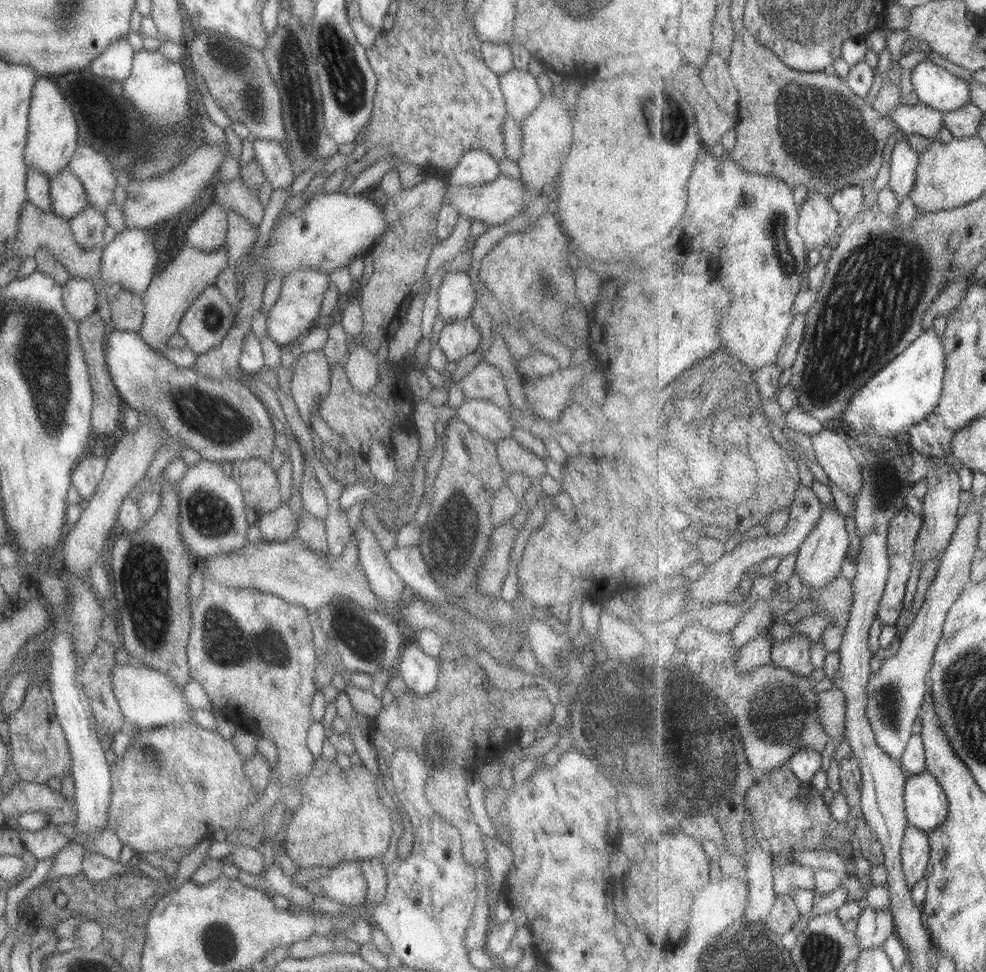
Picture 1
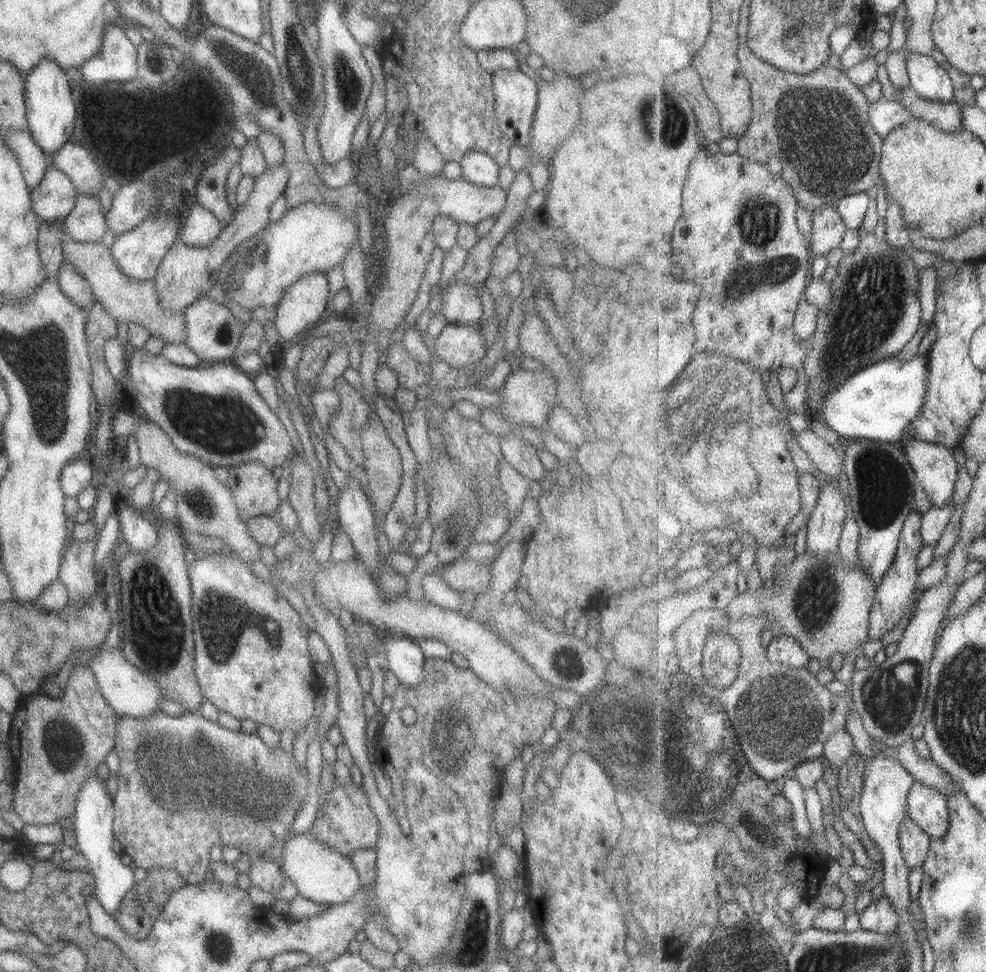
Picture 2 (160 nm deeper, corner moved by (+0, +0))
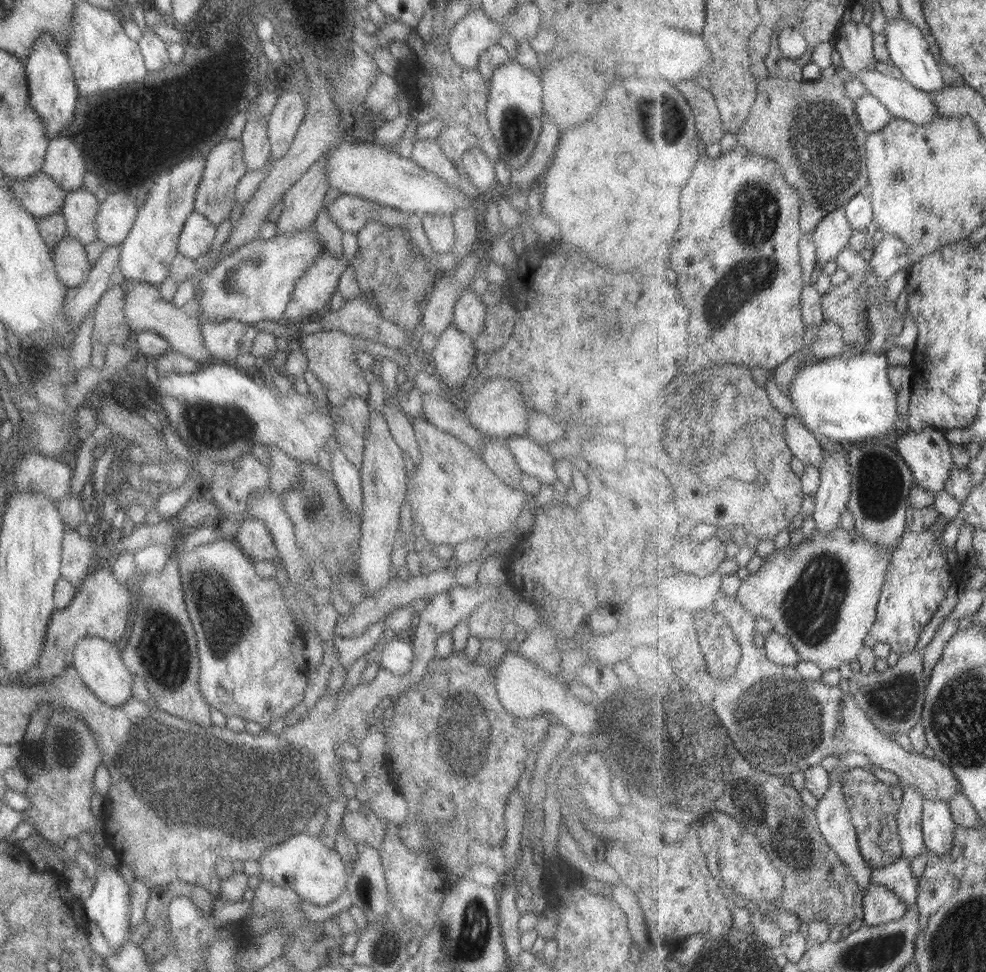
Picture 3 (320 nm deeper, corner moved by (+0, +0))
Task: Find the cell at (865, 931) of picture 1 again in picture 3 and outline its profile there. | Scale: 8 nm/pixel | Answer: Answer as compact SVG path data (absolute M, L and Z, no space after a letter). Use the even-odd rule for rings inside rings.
M872 882L864 891L863 924L883 926L901 920L907 913L906 902L887 886Z

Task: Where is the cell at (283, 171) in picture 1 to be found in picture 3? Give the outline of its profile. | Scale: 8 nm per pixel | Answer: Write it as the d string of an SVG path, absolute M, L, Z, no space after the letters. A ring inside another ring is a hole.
M285 90L278 95L265 126L271 157L277 159L287 152L305 111L305 100L297 91Z

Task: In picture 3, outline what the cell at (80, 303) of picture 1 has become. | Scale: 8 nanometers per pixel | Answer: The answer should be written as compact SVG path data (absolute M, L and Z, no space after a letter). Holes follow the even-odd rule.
M65 235L50 249L54 273L67 289L79 287L91 269L83 246L84 244Z

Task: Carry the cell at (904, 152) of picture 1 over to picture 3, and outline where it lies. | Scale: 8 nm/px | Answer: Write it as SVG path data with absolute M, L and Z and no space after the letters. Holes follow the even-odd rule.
M887 234L874 250L870 264L878 280L885 283L897 272L909 271L915 262L908 257L908 246L898 236Z

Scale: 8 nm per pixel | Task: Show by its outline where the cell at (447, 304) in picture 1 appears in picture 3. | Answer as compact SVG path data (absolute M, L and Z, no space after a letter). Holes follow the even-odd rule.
M466 290L457 297L452 309L452 326L465 334L471 341L481 333L486 307L480 296Z

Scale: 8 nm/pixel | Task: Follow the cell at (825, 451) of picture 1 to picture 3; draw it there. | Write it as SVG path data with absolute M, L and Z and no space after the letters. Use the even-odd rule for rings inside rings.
M787 416L786 439L794 456L806 465L820 468L825 464L823 446L819 444L800 417Z

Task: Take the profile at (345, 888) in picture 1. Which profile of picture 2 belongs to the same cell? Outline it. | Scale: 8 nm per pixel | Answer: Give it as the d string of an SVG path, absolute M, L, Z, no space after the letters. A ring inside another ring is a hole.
M297 834L282 845L278 868L296 888L297 895L315 904L341 904L353 897L361 886L351 862L342 853L335 851L327 845L309 840L304 834Z

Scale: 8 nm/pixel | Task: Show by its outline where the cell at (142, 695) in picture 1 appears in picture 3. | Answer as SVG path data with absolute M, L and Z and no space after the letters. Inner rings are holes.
M83 637L74 644L70 666L75 669L79 680L107 706L122 705L131 698L133 676L125 668L120 657L120 649L115 643L105 642L95 637Z

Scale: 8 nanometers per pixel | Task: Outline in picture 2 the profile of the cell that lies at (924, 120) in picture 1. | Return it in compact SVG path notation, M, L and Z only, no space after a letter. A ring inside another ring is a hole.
M885 98L871 103L870 121L875 130L885 138L890 132L907 122L909 119L917 119L913 113L909 113L900 101L891 101Z

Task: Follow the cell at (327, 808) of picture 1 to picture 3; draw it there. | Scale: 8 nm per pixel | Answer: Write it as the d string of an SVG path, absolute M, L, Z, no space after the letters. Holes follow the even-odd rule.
M343 811L341 817L340 829L343 836L347 836L351 842L365 843L372 846L375 850L380 847L383 837L385 837L385 828L381 821L371 812L367 816L360 812Z

